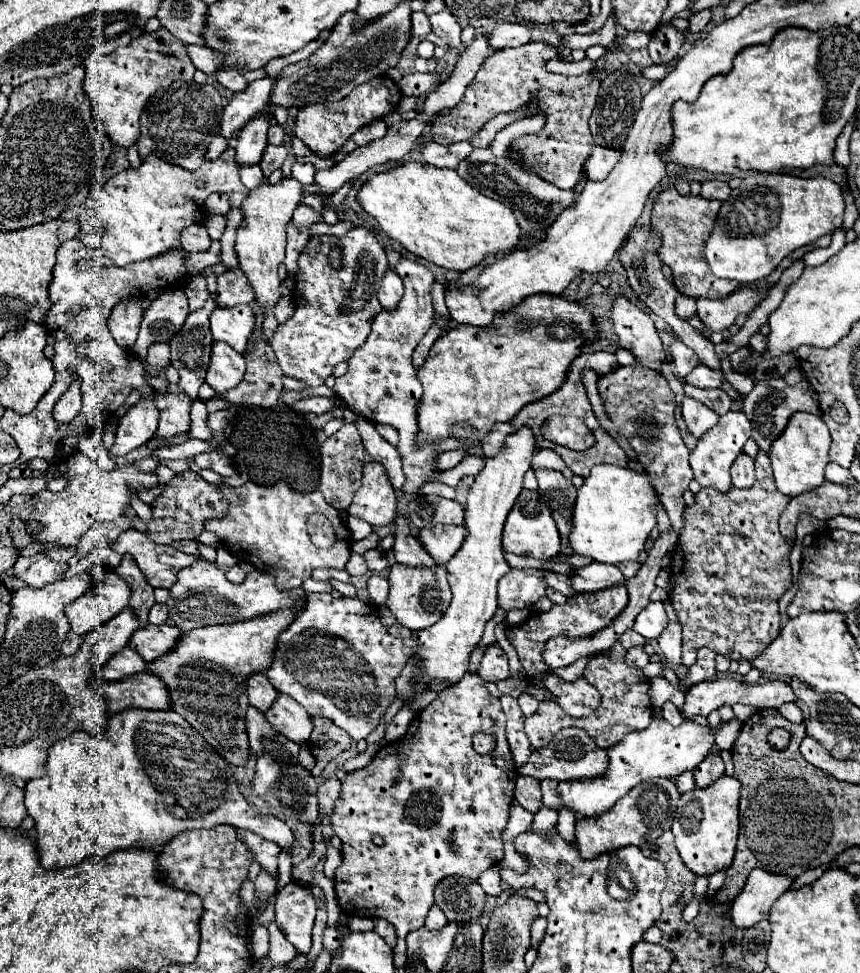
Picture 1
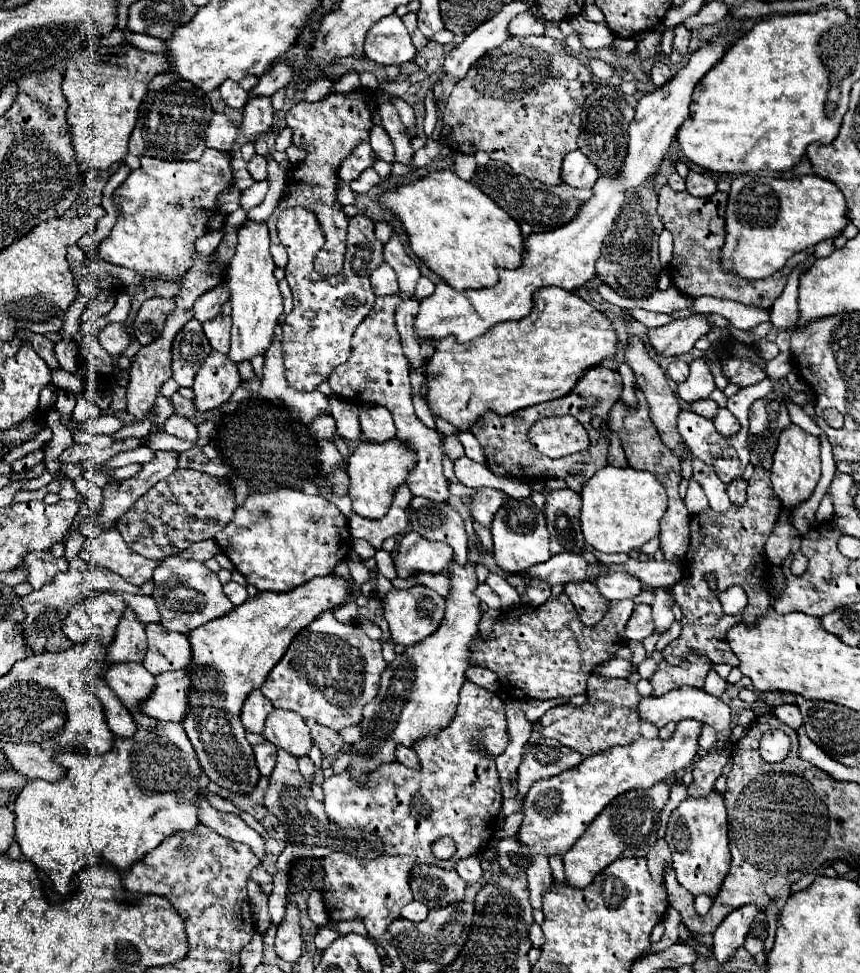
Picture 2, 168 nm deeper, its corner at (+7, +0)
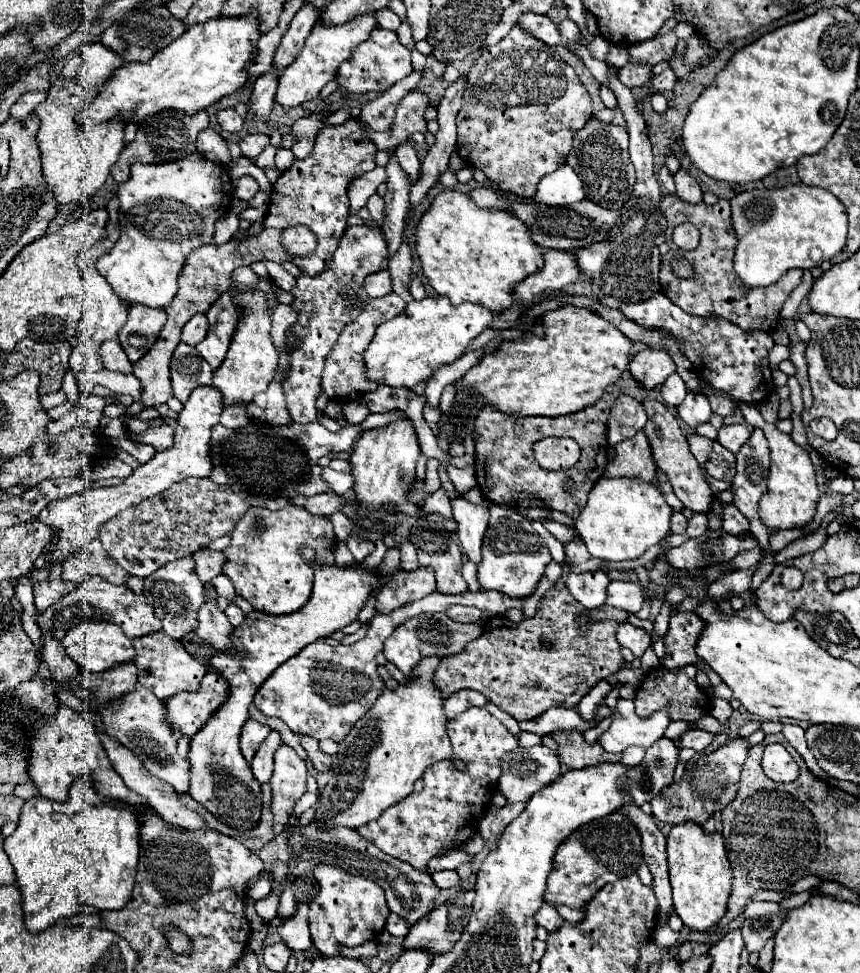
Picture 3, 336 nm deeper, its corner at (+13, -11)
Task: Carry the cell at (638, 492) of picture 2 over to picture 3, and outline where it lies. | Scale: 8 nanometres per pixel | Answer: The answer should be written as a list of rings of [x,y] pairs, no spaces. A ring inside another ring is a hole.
[[[601,478],[589,492],[587,506],[575,520],[575,528],[581,534],[587,550],[595,558],[605,560],[635,560],[643,552],[659,544],[671,534],[671,506],[655,484],[641,482],[641,478]]]

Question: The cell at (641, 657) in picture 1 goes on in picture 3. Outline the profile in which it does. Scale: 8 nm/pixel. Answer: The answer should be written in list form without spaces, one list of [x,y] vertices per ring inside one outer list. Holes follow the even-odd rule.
[[[605,680],[601,684],[597,684],[589,694],[585,694],[585,698],[581,698],[577,712],[585,722],[593,722],[595,714],[597,714],[597,706],[601,700],[605,700],[605,696],[611,692],[611,684],[607,684]]]

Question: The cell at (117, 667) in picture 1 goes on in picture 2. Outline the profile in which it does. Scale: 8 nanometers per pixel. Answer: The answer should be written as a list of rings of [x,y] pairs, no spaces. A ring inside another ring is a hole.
[[[109,663],[107,665],[107,685],[121,699],[121,703],[131,711],[135,723],[151,729],[157,721],[137,713],[137,705],[149,697],[155,679],[141,663]]]

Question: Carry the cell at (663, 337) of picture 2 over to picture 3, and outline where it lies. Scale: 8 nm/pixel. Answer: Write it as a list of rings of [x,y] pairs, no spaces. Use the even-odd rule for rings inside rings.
[[[645,348],[637,356],[633,356],[633,360],[629,364],[629,372],[643,388],[651,390],[651,388],[663,384],[667,380],[667,376],[671,376],[675,372],[675,364],[667,352]]]

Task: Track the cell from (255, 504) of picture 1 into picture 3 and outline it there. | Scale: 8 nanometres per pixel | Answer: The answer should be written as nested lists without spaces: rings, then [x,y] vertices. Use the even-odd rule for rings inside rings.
[[[291,504],[277,512],[251,508],[235,526],[229,548],[223,550],[227,556],[223,574],[229,576],[237,594],[243,596],[253,610],[275,616],[297,612],[305,606],[313,588],[313,568],[301,558],[303,546],[315,550],[315,562],[335,562],[335,534],[325,516],[313,516]]]

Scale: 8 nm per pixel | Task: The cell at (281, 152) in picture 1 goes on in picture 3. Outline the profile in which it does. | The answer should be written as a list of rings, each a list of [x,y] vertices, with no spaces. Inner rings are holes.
[[[243,176],[241,180],[235,182],[235,196],[237,196],[239,200],[249,202],[257,192],[259,192],[259,184],[257,184],[255,178],[251,178],[251,176]]]

